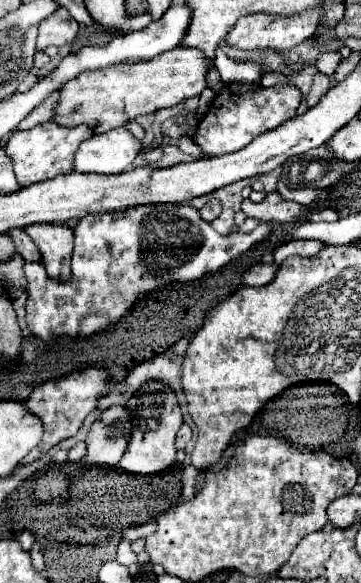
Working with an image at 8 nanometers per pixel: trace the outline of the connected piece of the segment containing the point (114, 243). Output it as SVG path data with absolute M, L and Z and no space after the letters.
M140 204L120 212L104 212L84 216L74 228L76 244L72 254L72 280L58 282L48 278L42 262L26 262L24 274L28 278L28 302L26 302L26 324L40 340L50 340L60 334L68 336L90 336L106 326L118 322L144 294L156 290L168 282L198 280L206 272L216 272L230 260L238 258L258 240L262 240L274 222L262 222L252 234L218 234L206 220L200 218L198 210L188 204Z

